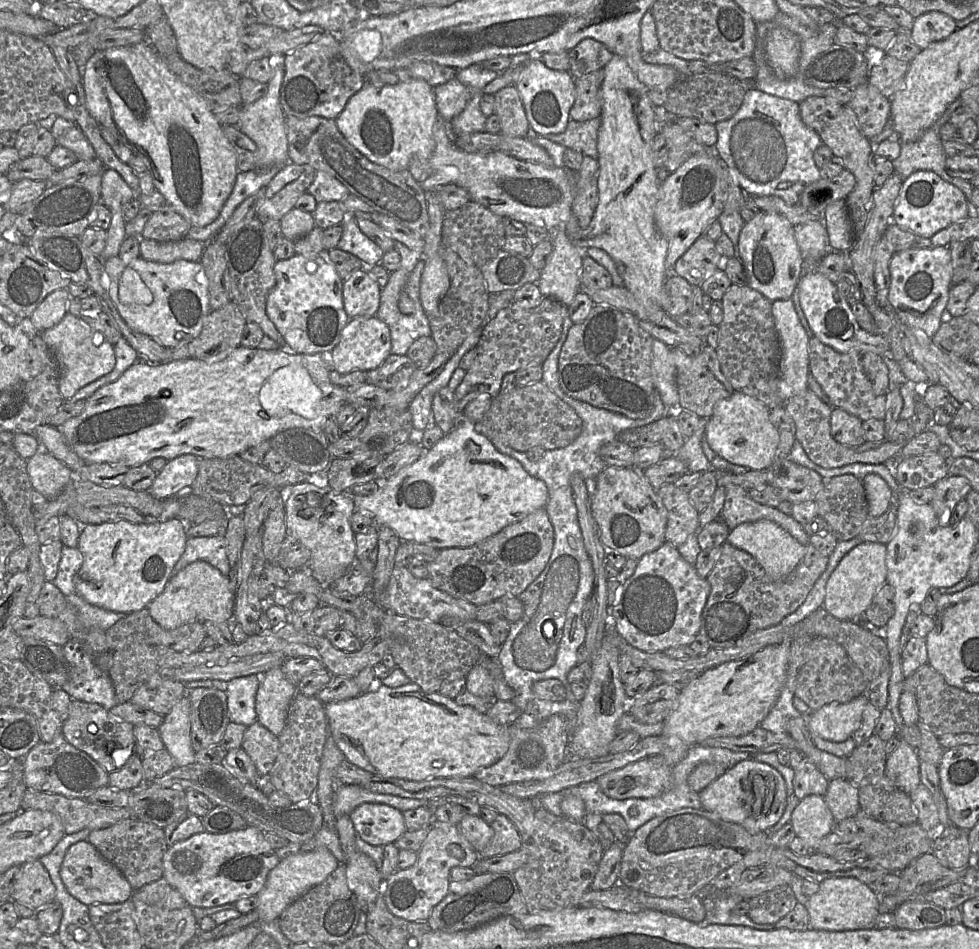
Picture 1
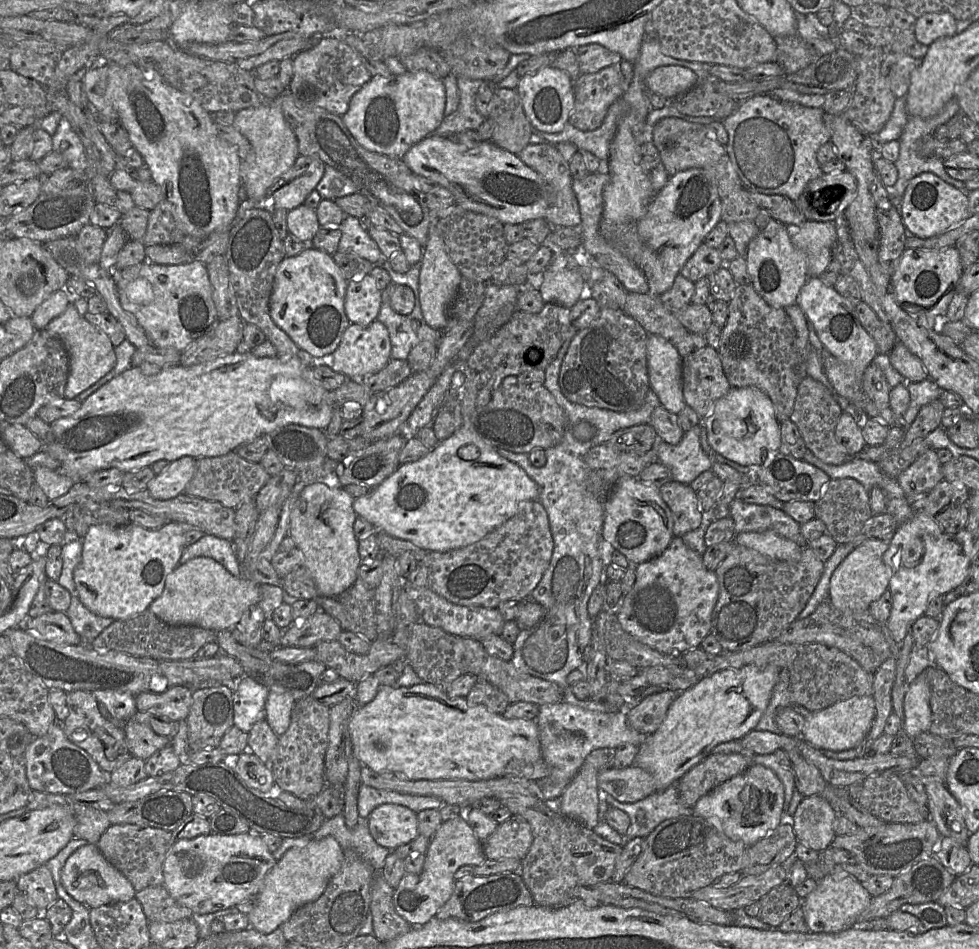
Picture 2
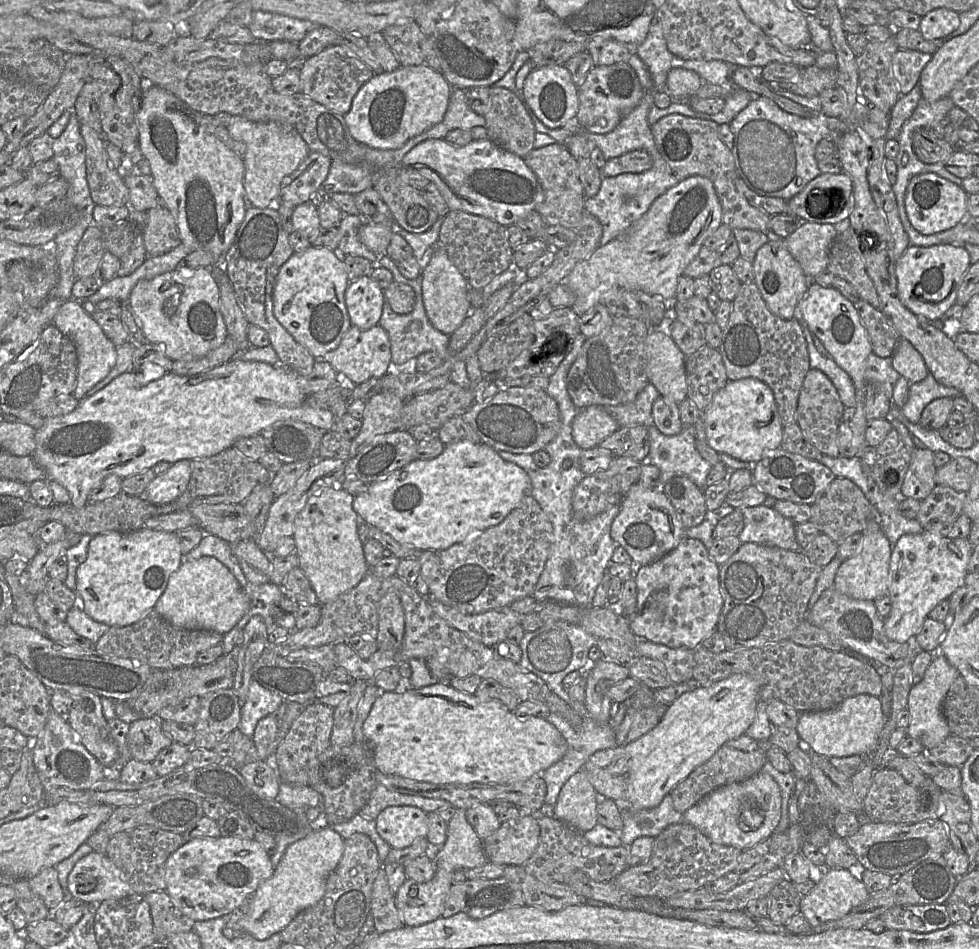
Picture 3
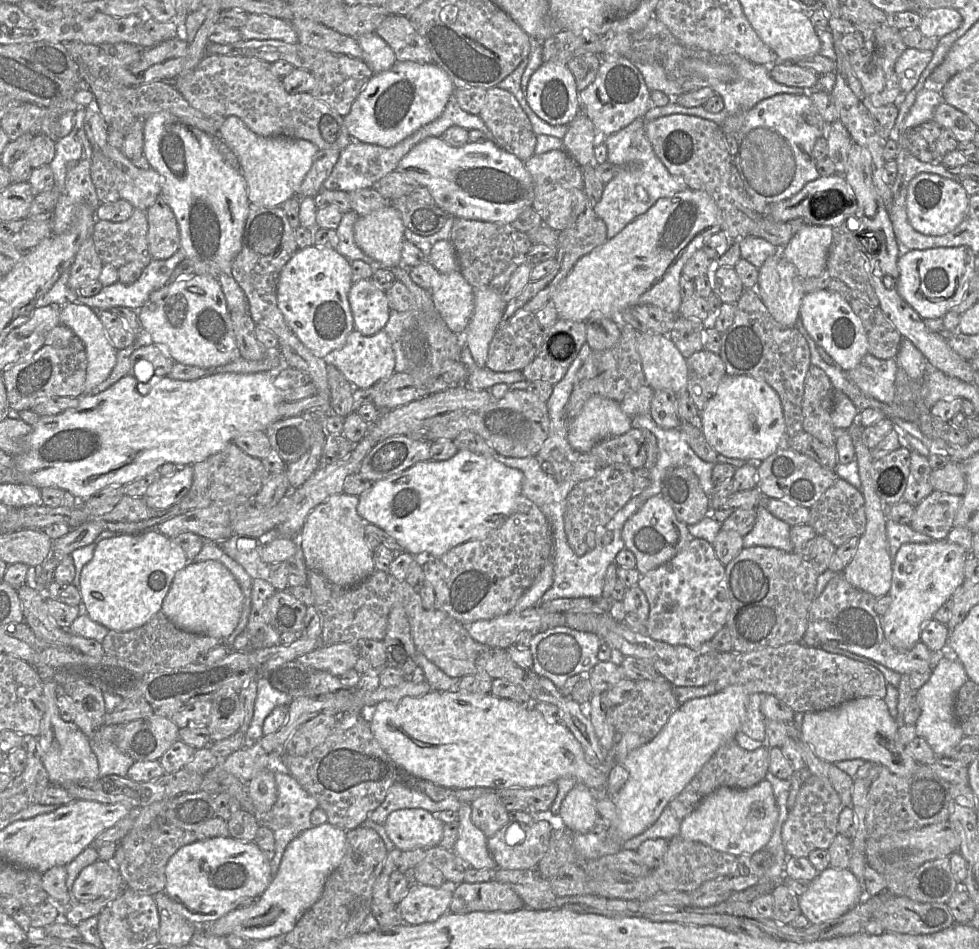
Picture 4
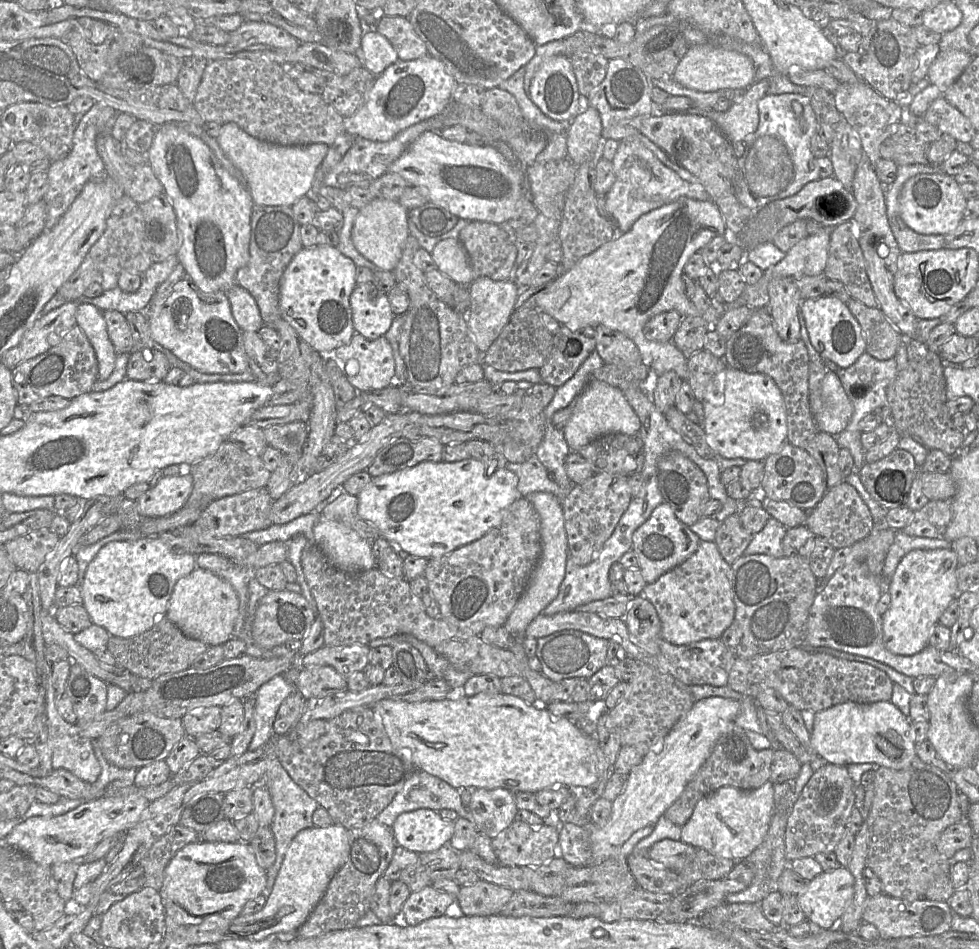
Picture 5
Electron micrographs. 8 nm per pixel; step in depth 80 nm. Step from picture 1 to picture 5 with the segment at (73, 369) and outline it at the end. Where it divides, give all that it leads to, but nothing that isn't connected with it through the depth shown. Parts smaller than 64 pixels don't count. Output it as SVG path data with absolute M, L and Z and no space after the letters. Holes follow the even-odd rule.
M80 302L76 312L76 325L85 333L95 351L98 362L97 380L107 379L114 369L117 354L107 333L103 311Z

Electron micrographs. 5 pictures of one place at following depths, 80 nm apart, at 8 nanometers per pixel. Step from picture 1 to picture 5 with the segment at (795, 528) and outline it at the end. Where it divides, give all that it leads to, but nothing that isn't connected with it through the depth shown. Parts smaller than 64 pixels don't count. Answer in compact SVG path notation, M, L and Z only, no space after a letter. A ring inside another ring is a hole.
M770 517L764 528L753 535L744 555L766 554L775 558L784 557L782 540L787 528L778 520Z

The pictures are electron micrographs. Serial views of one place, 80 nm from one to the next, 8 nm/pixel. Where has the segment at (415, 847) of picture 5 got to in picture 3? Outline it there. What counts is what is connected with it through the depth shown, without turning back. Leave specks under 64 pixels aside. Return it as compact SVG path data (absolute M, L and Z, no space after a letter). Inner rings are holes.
M416 806L386 807L375 822L380 837L396 849L412 845L428 832L428 813Z

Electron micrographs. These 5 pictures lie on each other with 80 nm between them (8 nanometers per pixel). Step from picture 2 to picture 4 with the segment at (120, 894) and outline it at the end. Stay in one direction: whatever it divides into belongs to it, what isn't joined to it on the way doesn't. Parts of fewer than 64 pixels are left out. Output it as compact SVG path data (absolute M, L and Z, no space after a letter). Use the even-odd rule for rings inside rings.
M99 859L81 870L73 883L72 897L78 902L92 901L124 886L114 864Z

